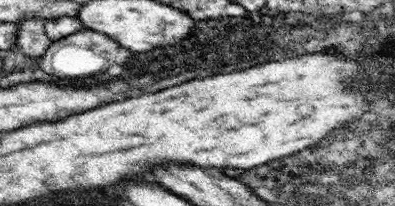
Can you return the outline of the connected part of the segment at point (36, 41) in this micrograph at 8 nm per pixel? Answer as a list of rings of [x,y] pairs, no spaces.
[[[37,17],[20,19],[16,23],[18,25],[16,45],[19,47],[19,51],[33,59],[37,59],[45,53],[52,42],[47,37],[44,28],[45,22],[41,17]]]

